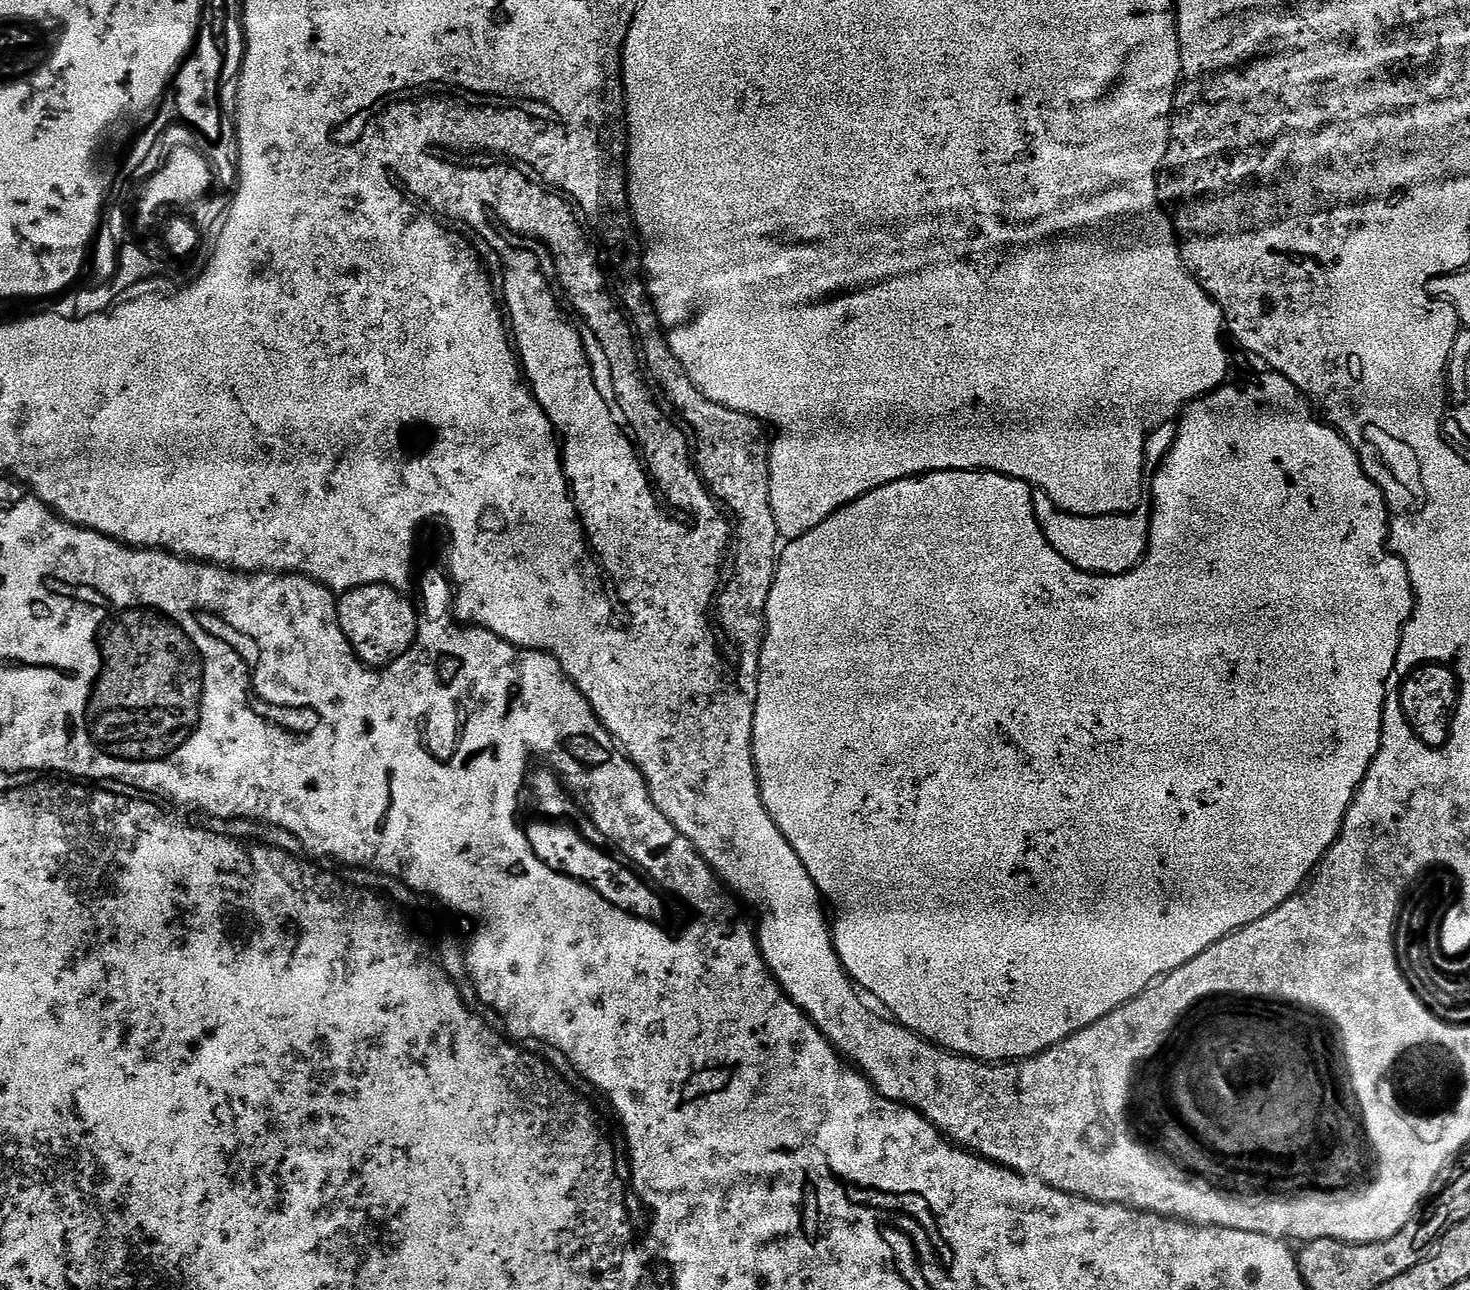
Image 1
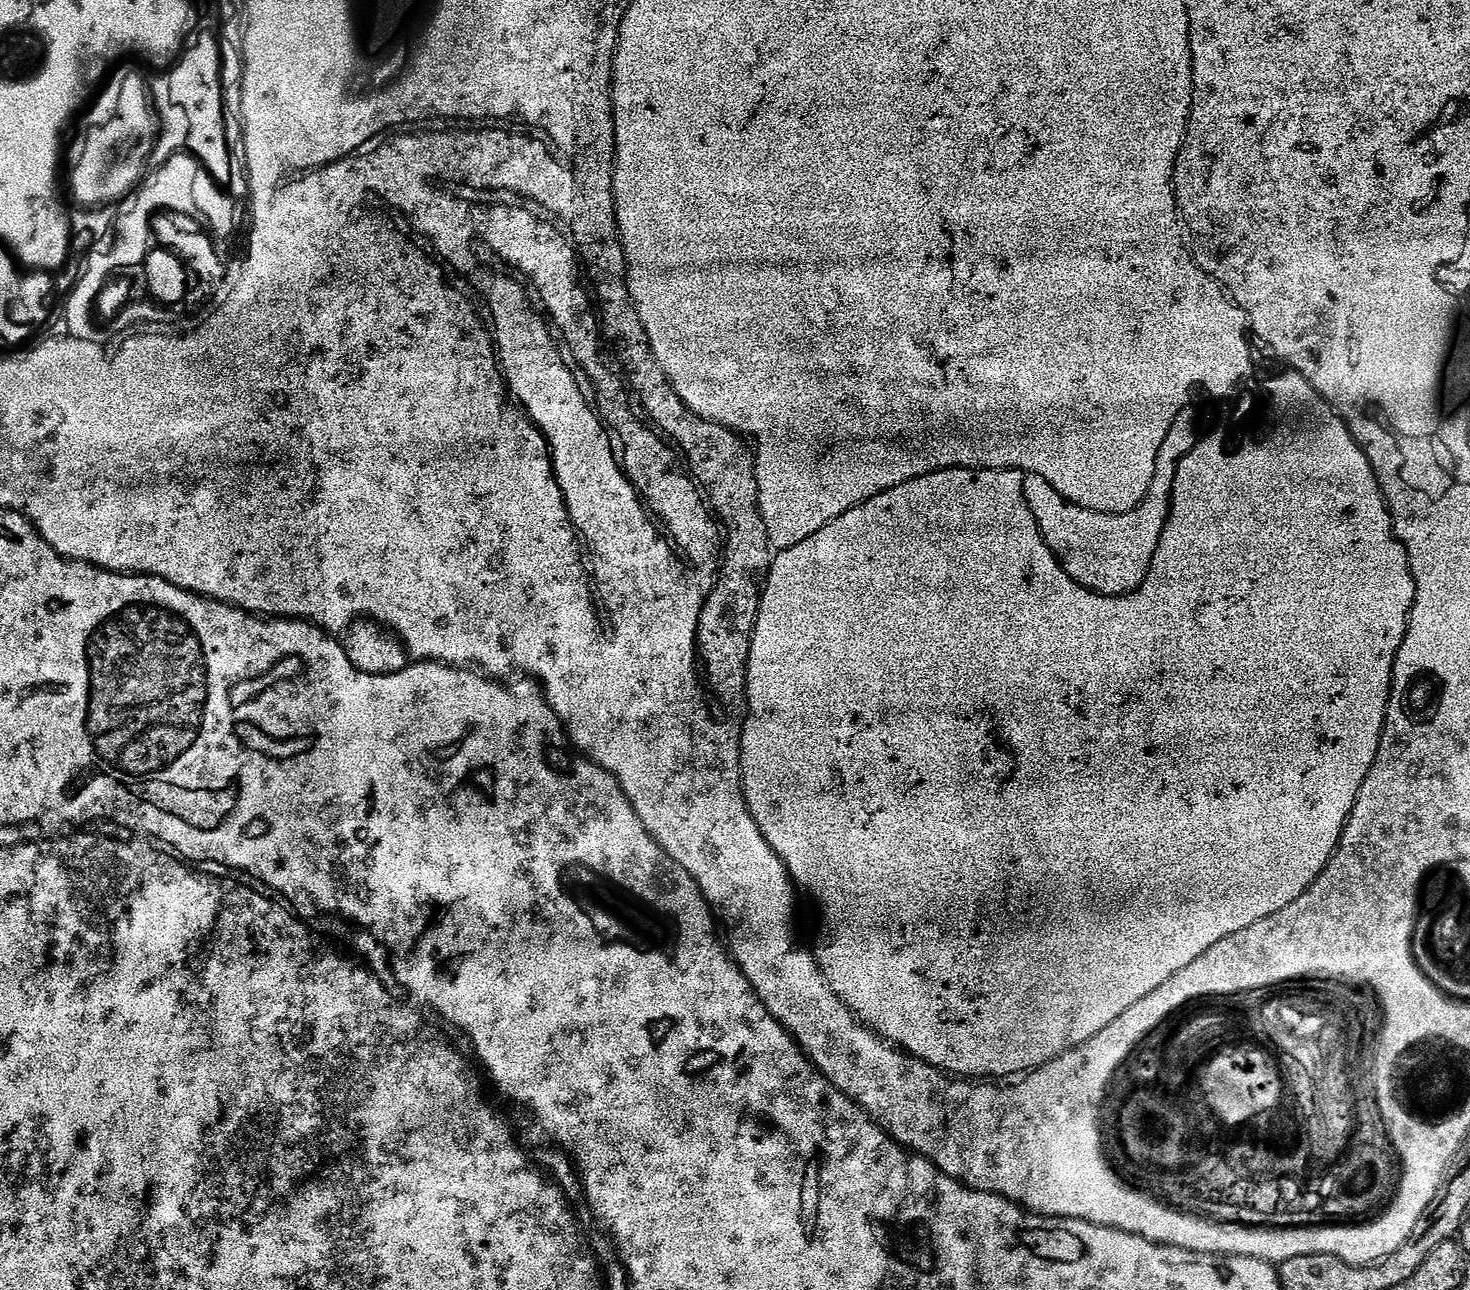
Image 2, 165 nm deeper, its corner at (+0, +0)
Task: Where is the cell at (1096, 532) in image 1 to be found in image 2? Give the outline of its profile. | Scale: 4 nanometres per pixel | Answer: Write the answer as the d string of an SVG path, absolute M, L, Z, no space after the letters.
M1195 407L1184 408L1174 418L1172 424L1167 425L1164 433L1164 441L1158 450L1156 459L1156 469L1154 478L1150 482L1150 490L1146 498L1134 510L1126 514L1102 514L1094 510L1086 510L1082 506L1072 504L1062 494L1058 494L1046 482L1037 476L1025 475L1024 477L1024 497L1028 503L1030 514L1034 516L1034 522L1038 524L1038 530L1046 542L1046 546L1056 556L1056 561L1071 580L1081 584L1086 590L1096 592L1099 596L1125 596L1128 592L1133 592L1141 587L1146 578L1146 574L1152 565L1154 550L1162 538L1164 523L1168 520L1168 507L1174 499L1174 474L1178 462L1187 454L1198 439L1196 432L1196 411Z

